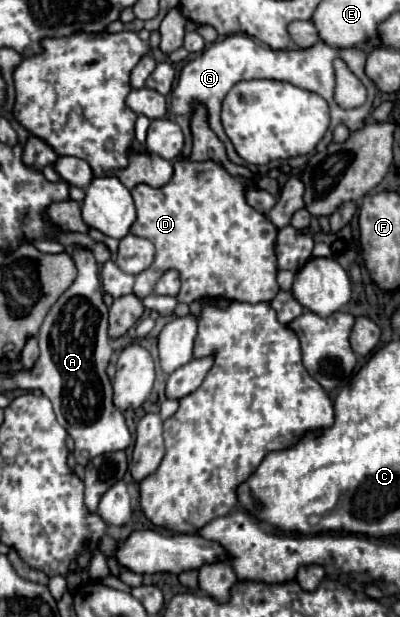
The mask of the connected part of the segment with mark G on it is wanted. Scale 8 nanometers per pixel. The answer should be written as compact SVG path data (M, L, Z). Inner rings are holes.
M233 34L217 40L215 44L211 44L209 48L205 48L195 60L189 60L181 74L179 74L179 82L177 88L173 90L173 102L171 102L171 112L173 112L173 120L179 124L184 134L184 146L181 154L184 158L188 158L192 151L192 134L190 129L191 112L195 104L203 104L207 108L207 124L211 126L211 130L225 142L227 146L227 156L231 162L239 164L239 166L247 166L253 174L259 174L259 168L253 164L247 164L243 158L239 158L239 154L235 152L231 140L227 138L227 134L223 132L221 126L221 102L225 98L225 94L231 90L233 84L241 82L241 80L253 80L253 78L271 78L271 80L285 80L297 88L315 92L319 96L323 96L331 108L331 126L325 134L325 138L319 142L317 150L323 150L329 142L331 142L331 132L337 124L345 124L349 130L359 130L363 126L363 116L367 116L367 112L371 110L373 98L377 94L377 86L375 82L371 82L371 78L367 78L365 74L365 54L363 52L355 52L355 48L347 48L347 50L339 50L339 48L331 48L325 42L317 42L315 46L307 49L297 50L274 50L253 36L246 34ZM341 58L345 60L345 64L349 66L349 70L367 86L367 102L361 108L351 108L351 110L343 110L337 106L337 102L333 100L333 88L335 88L335 68L333 68L333 60Z

